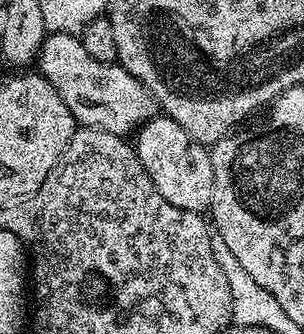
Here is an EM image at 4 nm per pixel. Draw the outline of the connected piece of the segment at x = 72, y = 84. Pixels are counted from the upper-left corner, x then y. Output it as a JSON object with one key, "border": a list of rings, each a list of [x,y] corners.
{"border":[[[48,33],[39,49],[37,70],[49,84],[53,84],[57,96],[65,100],[65,108],[69,108],[80,127],[131,136],[156,113],[155,99],[126,68],[89,56],[82,37],[74,34]]]}

